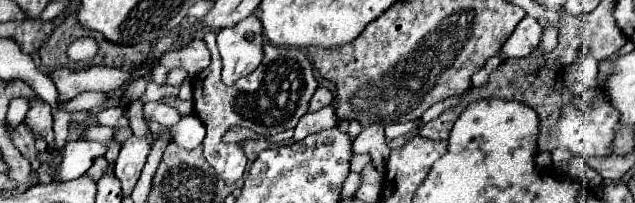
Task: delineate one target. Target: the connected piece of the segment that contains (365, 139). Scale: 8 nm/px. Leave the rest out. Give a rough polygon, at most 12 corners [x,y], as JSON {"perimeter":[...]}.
{"perimeter":[[382,124],[366,127],[353,142],[385,172],[390,149]]}

